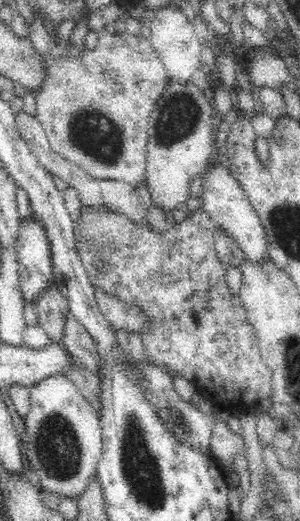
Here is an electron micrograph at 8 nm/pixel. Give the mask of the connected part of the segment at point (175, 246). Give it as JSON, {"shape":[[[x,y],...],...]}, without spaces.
{"shape":[[[82,207],[80,215],[74,225],[74,234],[89,280],[95,288],[118,297],[145,314],[145,325],[139,333],[147,357],[155,365],[167,365],[179,377],[195,385],[210,411],[224,409],[237,418],[243,413],[255,412],[259,399],[267,398],[272,392],[272,369],[262,358],[259,340],[254,327],[247,322],[239,294],[230,290],[225,264],[219,263],[215,251],[216,229],[212,220],[198,210],[169,230],[153,230],[103,207]]]}

